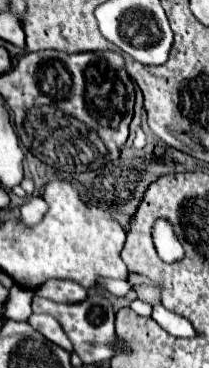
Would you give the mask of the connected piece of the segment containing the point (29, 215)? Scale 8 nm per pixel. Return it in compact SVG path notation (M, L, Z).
M28 197L26 203L20 207L20 221L28 227L34 227L40 221L40 215L44 215L46 203L42 197Z

